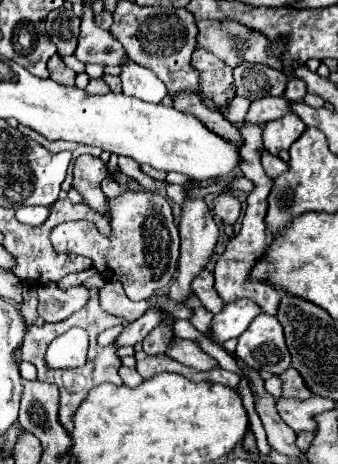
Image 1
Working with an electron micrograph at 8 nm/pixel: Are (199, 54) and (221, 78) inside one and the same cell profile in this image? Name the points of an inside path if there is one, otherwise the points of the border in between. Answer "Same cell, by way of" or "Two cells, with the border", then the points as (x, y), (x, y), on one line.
Same cell, by way of (208, 67)

